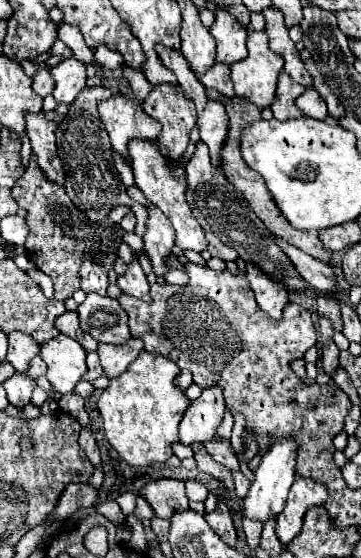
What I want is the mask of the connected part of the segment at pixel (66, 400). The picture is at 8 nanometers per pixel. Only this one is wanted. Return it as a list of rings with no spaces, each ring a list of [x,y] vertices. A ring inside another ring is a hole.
[[[71,392],[69,396],[61,396],[59,408],[69,412],[71,416],[75,416],[81,426],[89,426],[89,416],[85,412],[85,400],[83,400],[83,396],[79,396],[75,392]]]

